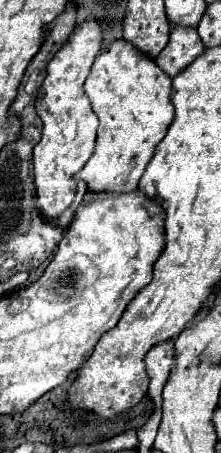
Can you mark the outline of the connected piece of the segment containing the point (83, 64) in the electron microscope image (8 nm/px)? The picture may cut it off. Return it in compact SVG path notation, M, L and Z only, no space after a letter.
M87 18L79 24L59 48L59 52L47 64L47 76L41 86L39 94L39 118L43 122L41 140L33 148L33 174L35 174L35 188L39 198L39 208L45 220L67 228L75 208L79 206L83 194L87 192L87 184L77 178L79 170L91 158L95 146L95 130L97 130L97 116L87 100L83 90L83 82L89 74L89 68L103 46L103 26L95 18Z

